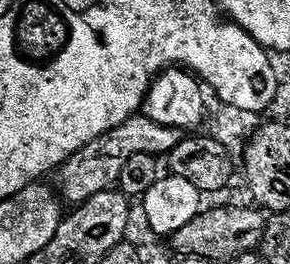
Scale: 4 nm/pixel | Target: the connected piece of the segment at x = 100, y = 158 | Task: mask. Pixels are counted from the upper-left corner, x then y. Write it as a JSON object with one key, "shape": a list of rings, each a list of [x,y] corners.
{"shape":[[[132,117],[127,123],[121,123],[107,135],[92,140],[82,151],[76,152],[67,159],[60,168],[62,175],[62,191],[66,194],[65,202],[70,205],[81,205],[89,201],[96,193],[109,191],[112,180],[120,170],[120,164],[130,159],[133,155],[153,155],[166,157],[172,149],[176,149],[178,142],[184,138],[183,132],[173,131],[165,127],[165,122],[154,117]]]}

